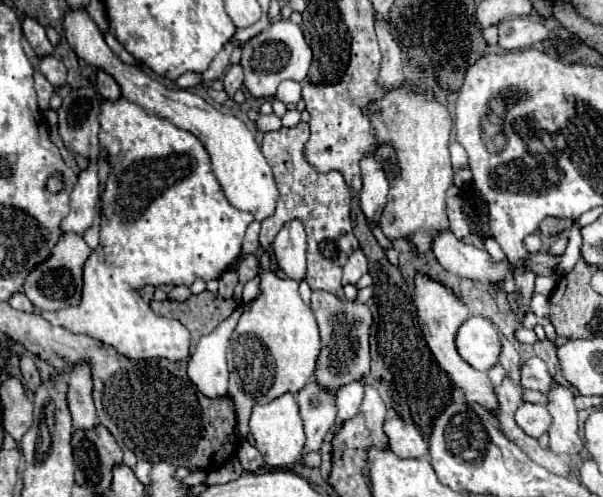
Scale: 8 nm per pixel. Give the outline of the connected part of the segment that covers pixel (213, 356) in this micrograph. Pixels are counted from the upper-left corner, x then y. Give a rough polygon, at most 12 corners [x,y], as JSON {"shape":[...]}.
{"shape":[[259,277],[243,287],[239,307],[199,339],[187,375],[205,397],[227,395],[229,337],[259,293]]}

